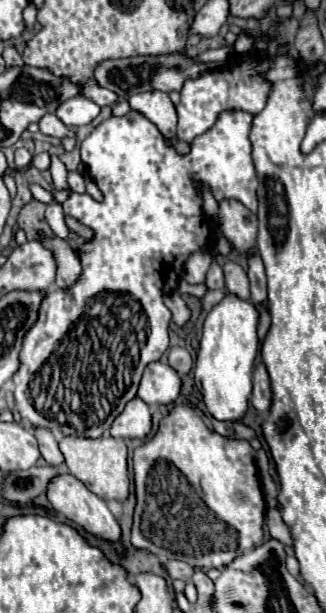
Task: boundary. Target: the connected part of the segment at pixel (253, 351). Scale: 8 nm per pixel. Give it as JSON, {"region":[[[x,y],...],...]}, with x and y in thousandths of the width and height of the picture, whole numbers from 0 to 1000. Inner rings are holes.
{"region":[[[693,476],[626,522],[613,571],[598,586],[595,622],[626,646],[632,672],[669,685],[742,685],[773,643],[773,600],[791,577],[791,506],[773,493]]]}

